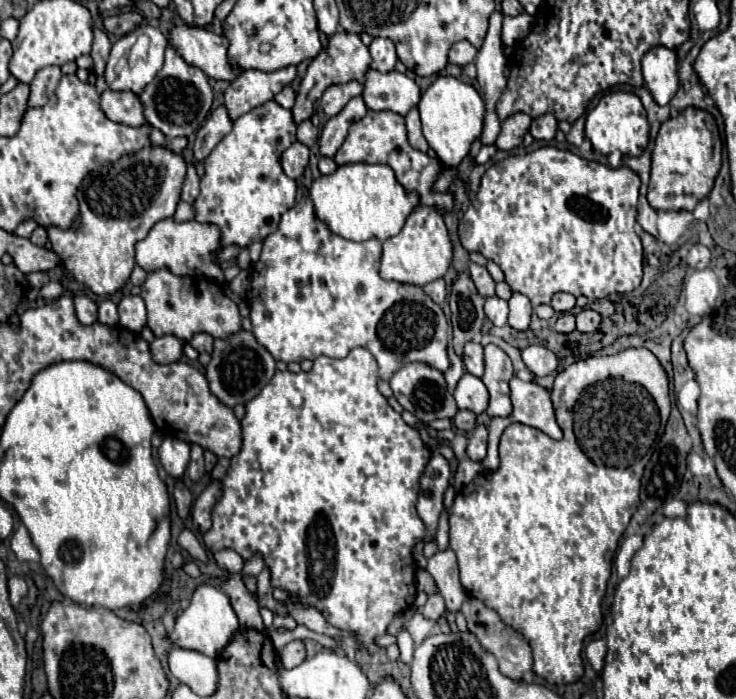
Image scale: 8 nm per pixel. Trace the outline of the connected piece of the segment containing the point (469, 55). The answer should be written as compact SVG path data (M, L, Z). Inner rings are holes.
M461 40L461 42L453 44L451 50L449 50L449 62L451 64L459 64L459 66L465 66L465 64L473 62L475 56L477 56L477 50L467 40Z

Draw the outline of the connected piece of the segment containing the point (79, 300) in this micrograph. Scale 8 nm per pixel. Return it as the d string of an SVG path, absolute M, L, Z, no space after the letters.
M77 296L75 298L75 314L81 324L89 326L97 320L97 304L87 296Z

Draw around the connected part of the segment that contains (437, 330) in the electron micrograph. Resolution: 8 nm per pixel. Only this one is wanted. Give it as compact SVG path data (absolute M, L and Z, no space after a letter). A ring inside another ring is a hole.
M309 196L301 198L289 208L279 222L279 228L263 242L259 260L251 268L251 292L249 308L253 334L257 342L281 362L315 360L317 356L345 358L353 348L367 348L377 364L379 378L389 380L399 366L407 362L427 362L439 372L449 370L449 322L443 310L425 294L419 286L383 280L379 274L381 240L369 238L365 242L345 240L329 230L329 226L317 218L315 206Z

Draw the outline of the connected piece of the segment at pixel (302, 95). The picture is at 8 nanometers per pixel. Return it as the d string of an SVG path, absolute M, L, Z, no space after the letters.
M349 32L333 34L329 38L329 48L323 50L317 58L313 58L311 64L309 64L309 68L307 68L307 74L305 74L305 78L301 82L301 90L297 92L297 102L291 108L293 122L299 124L299 122L309 120L313 116L313 104L321 98L321 94L325 92L327 86L331 86L331 84L343 84L343 82L349 82L351 78L363 84L365 82L365 72L369 70L369 64L371 64L369 50L359 40L357 34L349 34Z

